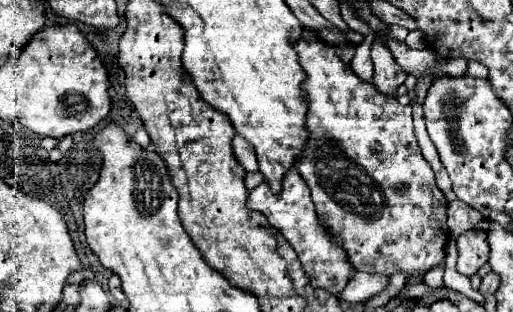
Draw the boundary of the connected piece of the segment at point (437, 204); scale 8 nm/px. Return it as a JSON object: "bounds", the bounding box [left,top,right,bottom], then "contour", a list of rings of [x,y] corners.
{"bounds":[294,39,448,277],"contour":[[[298,39],[294,47],[302,69],[308,75],[304,89],[310,97],[306,121],[310,139],[296,169],[312,193],[316,213],[330,225],[334,235],[340,235],[356,271],[382,275],[402,271],[406,277],[416,277],[438,267],[446,257],[448,201],[436,187],[434,171],[416,143],[412,131],[412,107],[402,107],[398,101],[380,95],[372,83],[364,83],[356,77],[356,73],[340,61],[332,45]]]}

